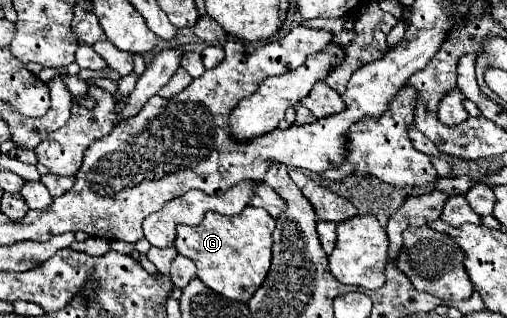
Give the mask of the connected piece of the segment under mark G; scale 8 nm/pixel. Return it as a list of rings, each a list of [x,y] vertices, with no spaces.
[[[245,206],[245,210],[237,216],[207,212],[203,222],[195,228],[177,226],[175,250],[195,262],[197,278],[207,288],[229,300],[247,302],[247,298],[255,294],[255,290],[263,284],[263,278],[269,272],[273,228],[275,220],[263,208]]]

